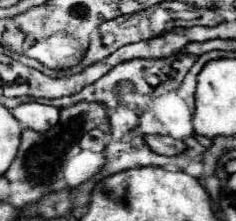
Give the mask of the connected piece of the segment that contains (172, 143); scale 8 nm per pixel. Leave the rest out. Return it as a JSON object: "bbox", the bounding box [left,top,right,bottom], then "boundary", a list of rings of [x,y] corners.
{"bbox":[143,136,185,156],"boundary":[[[143,136],[147,146],[157,152],[157,154],[167,154],[167,156],[175,156],[179,152],[185,150],[185,144],[181,140],[175,140],[171,136]]]}

